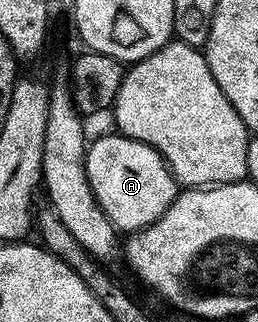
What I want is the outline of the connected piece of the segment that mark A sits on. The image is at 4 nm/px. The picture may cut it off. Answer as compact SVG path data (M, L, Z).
M113 133L87 144L84 168L88 184L106 217L120 233L135 233L158 221L170 209L178 184L168 163L150 145Z

